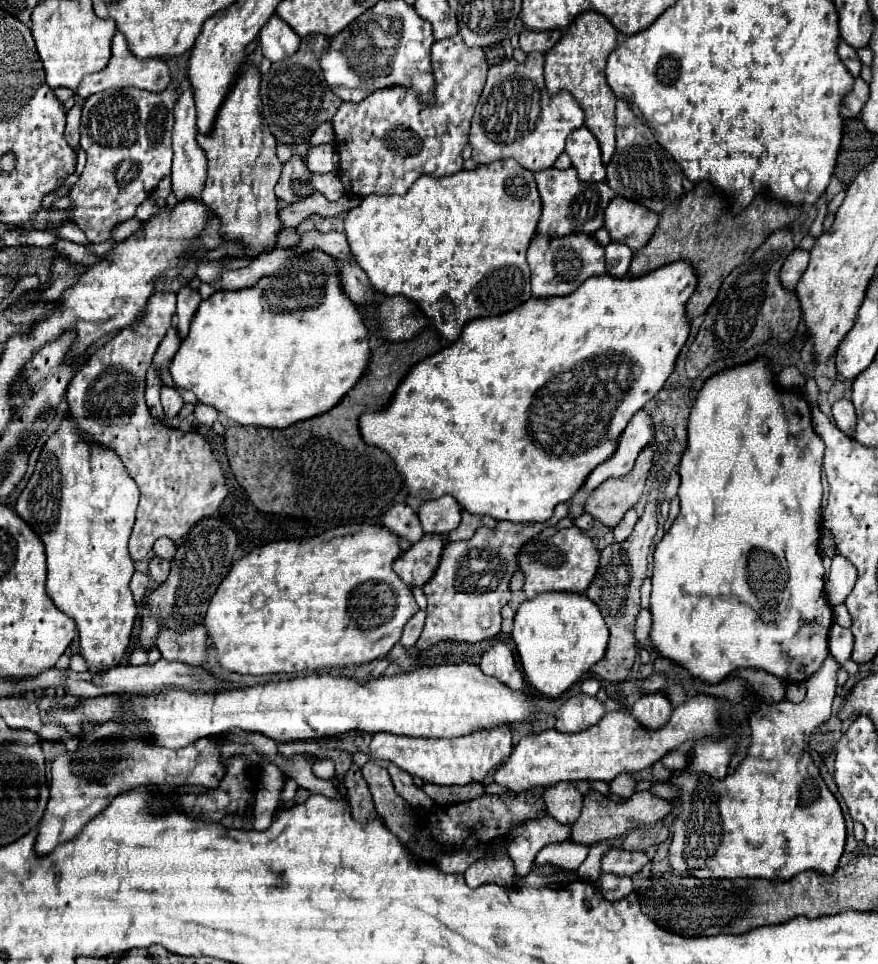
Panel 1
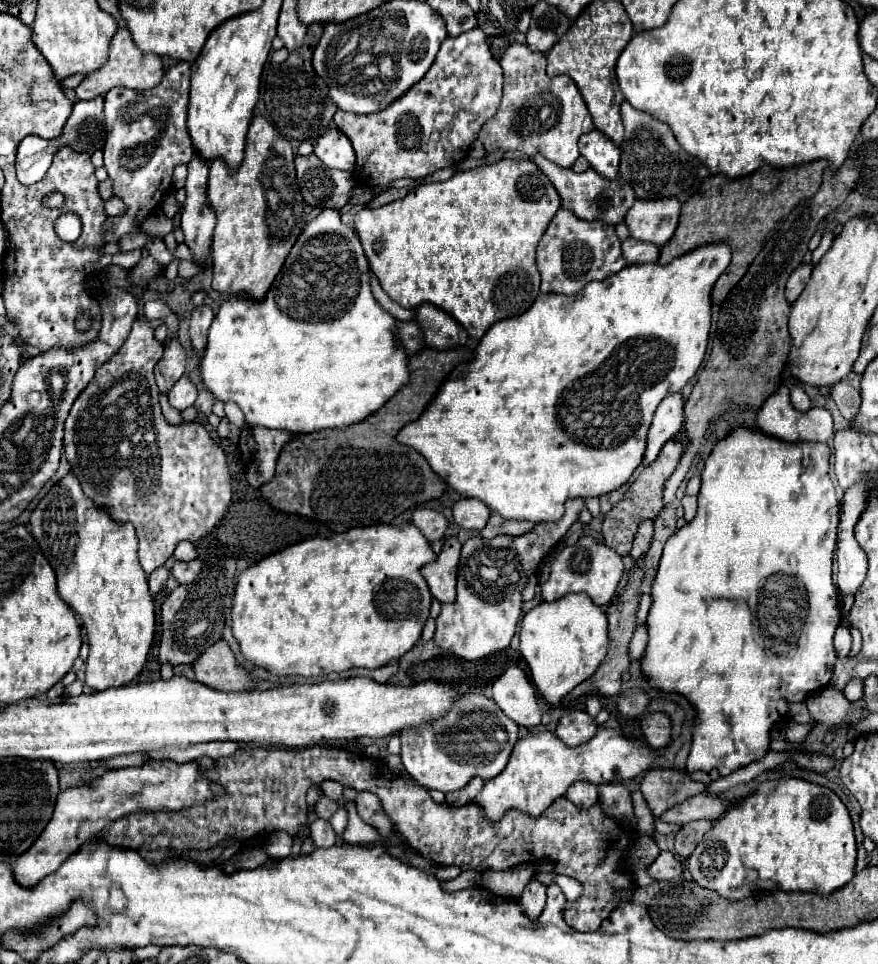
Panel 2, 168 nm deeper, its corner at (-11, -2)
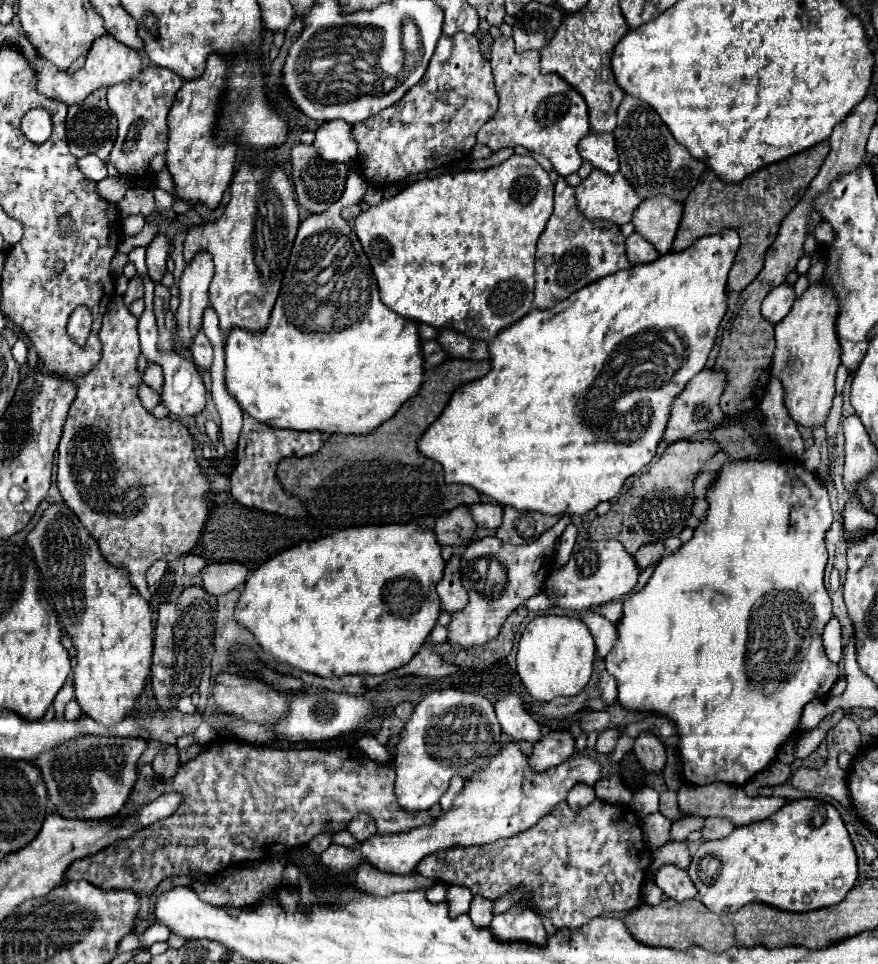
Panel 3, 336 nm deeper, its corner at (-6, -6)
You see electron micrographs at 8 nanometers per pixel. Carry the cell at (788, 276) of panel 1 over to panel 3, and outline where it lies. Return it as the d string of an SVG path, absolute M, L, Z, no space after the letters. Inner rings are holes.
M780 284L778 288L774 288L774 292L770 292L770 296L766 296L766 300L762 302L762 316L772 322L778 324L792 308L794 304L794 288L790 284Z

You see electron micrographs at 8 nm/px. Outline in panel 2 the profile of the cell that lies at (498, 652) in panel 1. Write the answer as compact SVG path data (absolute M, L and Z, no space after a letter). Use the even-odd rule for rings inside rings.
M509 664L491 686L497 706L517 724L535 728L541 724L541 708L537 692L517 664Z

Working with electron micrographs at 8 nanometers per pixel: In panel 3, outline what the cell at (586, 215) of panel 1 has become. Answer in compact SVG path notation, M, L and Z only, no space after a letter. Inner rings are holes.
M592 170L592 174L582 180L576 188L576 198L582 214L592 220L614 220L618 226L630 222L642 202L620 172L606 174L602 170Z

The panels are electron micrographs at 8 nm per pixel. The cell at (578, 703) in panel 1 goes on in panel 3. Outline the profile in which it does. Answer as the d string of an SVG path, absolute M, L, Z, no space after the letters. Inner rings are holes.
M550 732L534 744L528 760L534 772L560 766L574 754L574 738L570 732Z

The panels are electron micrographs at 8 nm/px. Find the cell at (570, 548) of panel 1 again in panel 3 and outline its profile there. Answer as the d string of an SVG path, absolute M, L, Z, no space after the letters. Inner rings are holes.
M588 540L588 542L578 542L574 546L570 562L564 568L554 570L550 574L546 582L548 588L546 594L550 596L552 604L558 608L582 612L588 610L592 604L604 604L632 592L634 586L638 584L638 576L640 570L636 566L634 556L630 556L626 548L618 544L618 540L602 540L602 542Z

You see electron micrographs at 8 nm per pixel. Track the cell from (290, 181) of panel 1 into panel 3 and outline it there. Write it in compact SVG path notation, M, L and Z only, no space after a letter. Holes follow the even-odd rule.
M298 144L292 148L292 182L296 192L296 202L308 212L324 212L330 204L340 200L344 192L344 178L348 178L350 166L342 162L328 162L318 156L314 146Z

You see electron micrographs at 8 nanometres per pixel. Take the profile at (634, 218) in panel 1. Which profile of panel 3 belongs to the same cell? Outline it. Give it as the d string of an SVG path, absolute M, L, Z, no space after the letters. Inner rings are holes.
M654 196L644 200L634 212L634 226L640 236L644 236L660 254L672 248L682 218L682 202L668 196Z

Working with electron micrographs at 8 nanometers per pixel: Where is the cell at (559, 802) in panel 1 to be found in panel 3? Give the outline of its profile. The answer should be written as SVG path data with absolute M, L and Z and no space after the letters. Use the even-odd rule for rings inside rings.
M576 784L576 786L568 792L566 802L568 802L568 806L570 806L572 810L580 810L580 808L588 806L594 798L596 798L596 794L594 794L594 788L592 788L592 786Z

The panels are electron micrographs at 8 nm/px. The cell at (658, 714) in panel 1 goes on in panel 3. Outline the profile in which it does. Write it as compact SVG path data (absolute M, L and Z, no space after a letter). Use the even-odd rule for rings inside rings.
M642 732L634 740L634 754L646 772L662 772L666 766L664 744L652 732Z

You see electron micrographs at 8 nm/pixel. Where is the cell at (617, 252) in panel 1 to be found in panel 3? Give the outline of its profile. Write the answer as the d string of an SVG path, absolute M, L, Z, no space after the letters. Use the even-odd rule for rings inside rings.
M636 232L626 238L626 254L632 264L648 264L648 262L658 260L660 256L658 250Z

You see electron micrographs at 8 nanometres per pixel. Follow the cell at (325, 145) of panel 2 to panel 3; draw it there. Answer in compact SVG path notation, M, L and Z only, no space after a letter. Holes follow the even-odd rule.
M330 120L324 122L316 130L314 148L324 160L330 162L346 162L352 164L358 152L356 140L352 138L352 124L344 120Z

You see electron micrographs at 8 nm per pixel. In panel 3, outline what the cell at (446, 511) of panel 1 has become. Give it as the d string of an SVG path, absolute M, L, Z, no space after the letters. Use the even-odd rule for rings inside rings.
M492 502L470 506L470 512L472 512L476 524L482 528L494 528L494 530L502 524L502 510L504 508L500 504L492 504Z

